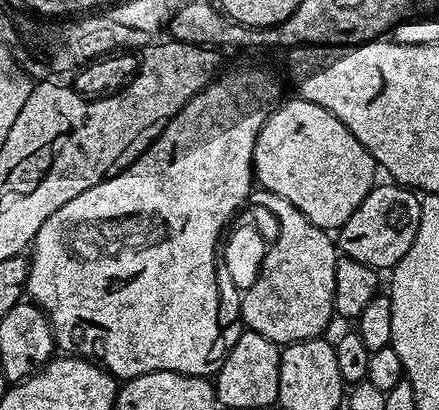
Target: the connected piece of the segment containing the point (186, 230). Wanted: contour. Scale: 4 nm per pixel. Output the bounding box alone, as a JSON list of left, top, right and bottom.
[25,65,280,379]

